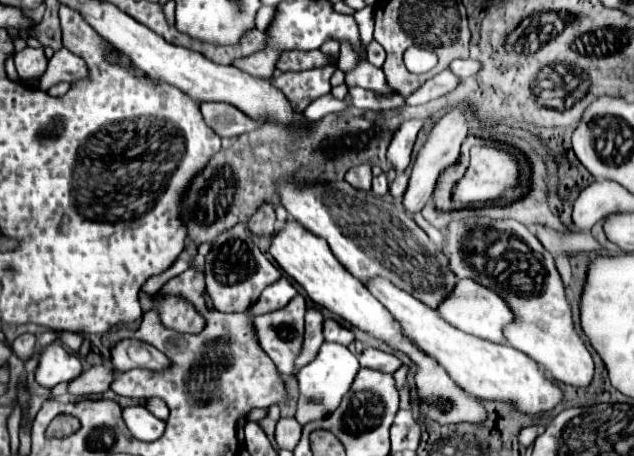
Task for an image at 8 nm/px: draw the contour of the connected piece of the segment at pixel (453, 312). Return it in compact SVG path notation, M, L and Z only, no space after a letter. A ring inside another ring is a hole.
M460 279L456 283L454 291L440 303L438 311L456 329L476 335L476 337L482 337L482 339L488 339L492 343L506 343L504 327L506 327L506 323L514 321L514 313L510 311L508 303L504 303L504 299L500 295L496 295L496 291L482 287L474 279ZM466 309L468 309L468 313L466 313Z

